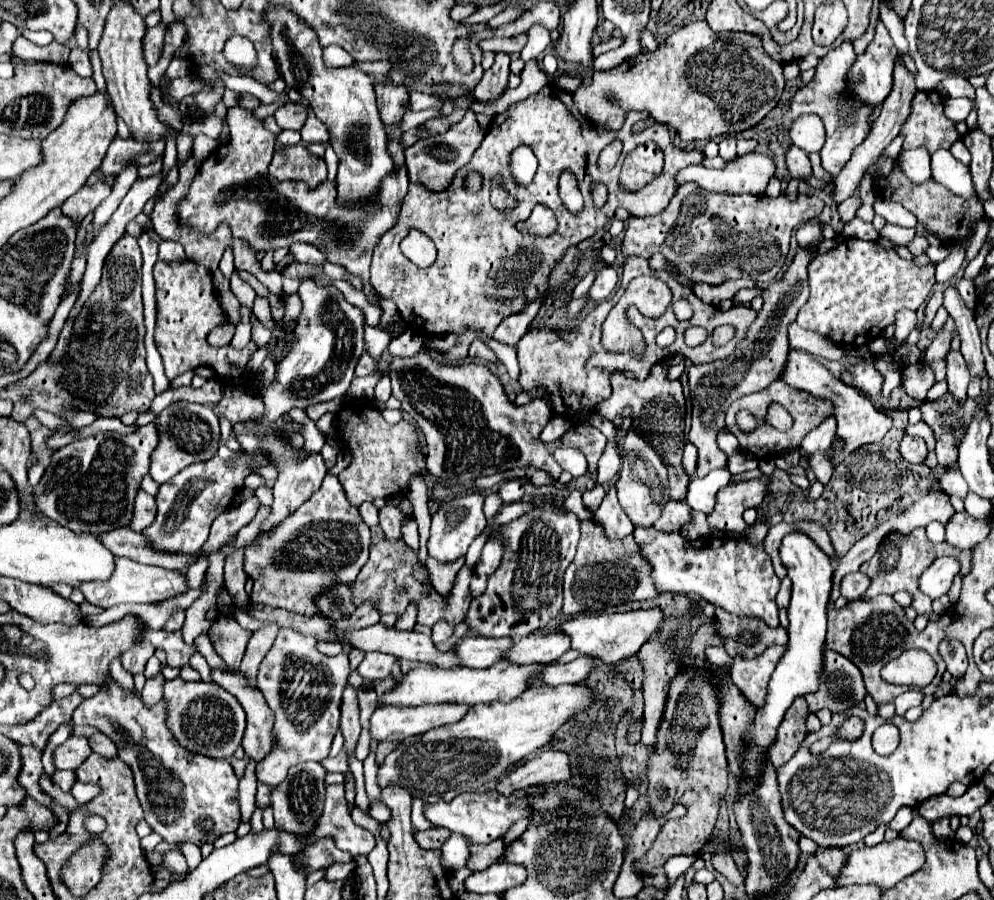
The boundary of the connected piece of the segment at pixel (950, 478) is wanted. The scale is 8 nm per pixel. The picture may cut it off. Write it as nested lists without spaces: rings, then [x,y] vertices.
[[[958,467],[948,469],[940,478],[941,487],[949,495],[957,495],[965,499],[968,493],[968,485]]]

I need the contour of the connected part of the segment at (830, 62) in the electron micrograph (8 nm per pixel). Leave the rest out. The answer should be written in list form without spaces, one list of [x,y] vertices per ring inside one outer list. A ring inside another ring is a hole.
[[[842,42],[842,46],[830,50],[830,54],[826,54],[814,74],[814,80],[796,92],[790,110],[784,114],[782,118],[782,130],[790,130],[792,122],[802,116],[802,114],[818,114],[820,120],[824,122],[826,128],[826,142],[820,150],[820,158],[822,158],[822,168],[832,174],[838,176],[840,168],[848,162],[852,150],[864,142],[864,138],[870,132],[870,116],[874,106],[870,104],[862,104],[860,100],[854,100],[854,96],[848,92],[848,70],[852,68],[856,60],[856,52],[852,48],[852,42]]]

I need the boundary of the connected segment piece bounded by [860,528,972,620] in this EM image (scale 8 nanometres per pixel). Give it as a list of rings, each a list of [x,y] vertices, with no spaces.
[[[918,528],[916,532],[910,532],[908,536],[888,536],[888,540],[884,540],[884,544],[880,544],[876,556],[872,556],[872,560],[868,560],[868,562],[864,562],[860,566],[860,572],[864,572],[870,578],[870,586],[868,586],[868,590],[864,592],[864,596],[860,600],[868,600],[868,598],[874,598],[878,594],[890,594],[892,596],[892,594],[896,594],[900,590],[906,590],[906,592],[910,592],[914,596],[912,606],[916,608],[918,614],[928,614],[930,620],[938,620],[938,614],[932,612],[932,598],[918,590],[918,578],[940,556],[956,556],[960,562],[961,574],[965,576],[969,573],[972,549],[960,551],[958,548],[950,546],[948,542],[932,544],[928,540],[924,528]]]

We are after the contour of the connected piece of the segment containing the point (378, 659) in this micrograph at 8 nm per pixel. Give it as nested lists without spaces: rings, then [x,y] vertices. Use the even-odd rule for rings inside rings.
[[[368,652],[358,666],[358,672],[362,678],[386,678],[392,676],[394,680],[400,680],[400,664],[398,658],[380,652]]]

